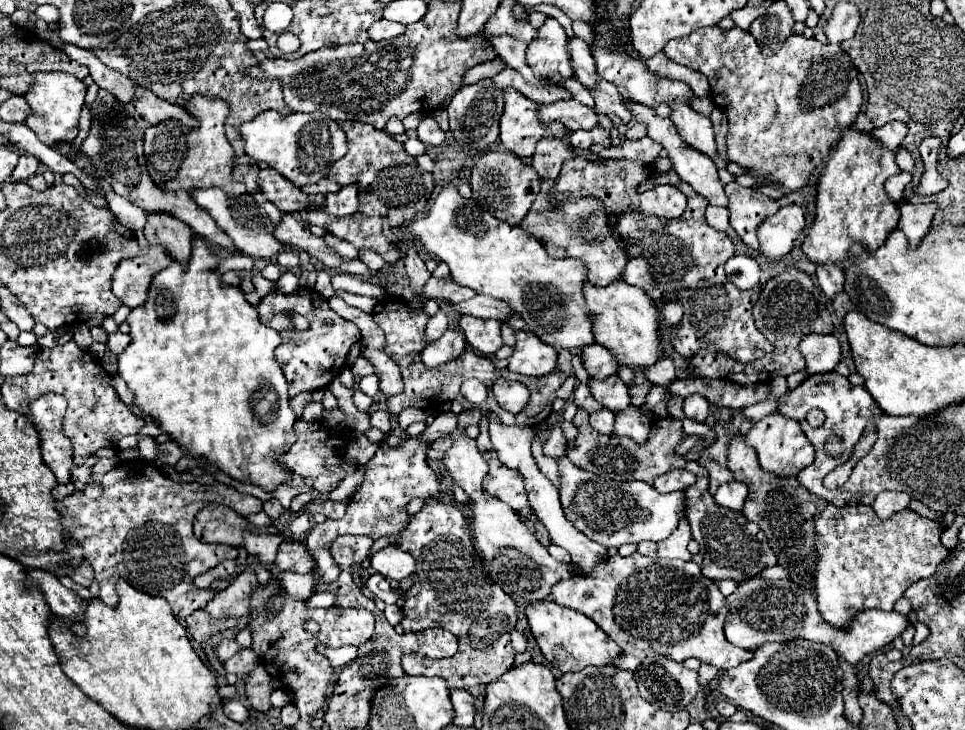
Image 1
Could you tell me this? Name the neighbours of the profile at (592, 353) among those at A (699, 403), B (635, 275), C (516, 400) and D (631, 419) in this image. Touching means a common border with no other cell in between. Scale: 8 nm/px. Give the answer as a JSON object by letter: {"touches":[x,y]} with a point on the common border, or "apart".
{"A":"apart","B":"apart","C":"apart","D":"apart"}

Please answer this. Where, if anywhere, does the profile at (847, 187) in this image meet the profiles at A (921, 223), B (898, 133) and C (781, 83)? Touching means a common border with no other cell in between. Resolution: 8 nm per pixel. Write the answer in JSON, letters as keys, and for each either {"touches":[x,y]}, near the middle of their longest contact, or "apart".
{"A":{"touches":[899,216]},"B":{"touches":[880,143]},"C":{"touches":[835,145]}}

